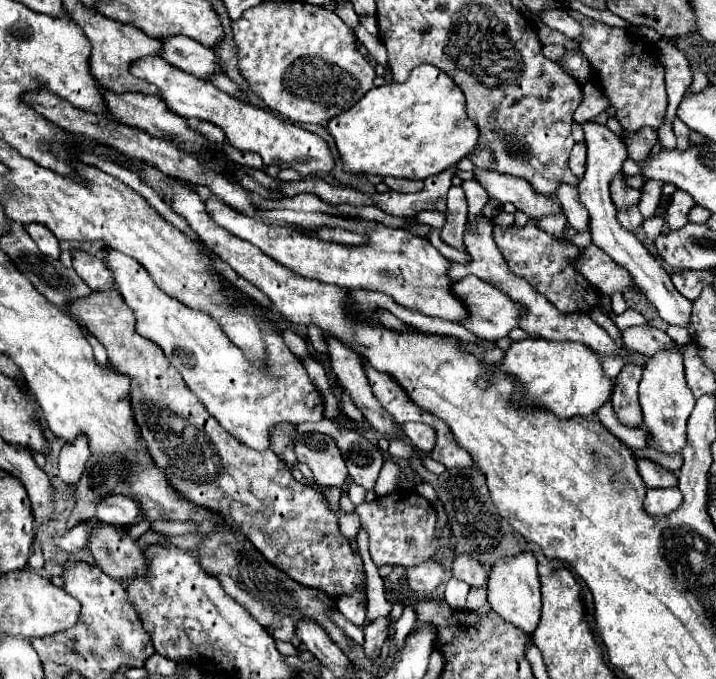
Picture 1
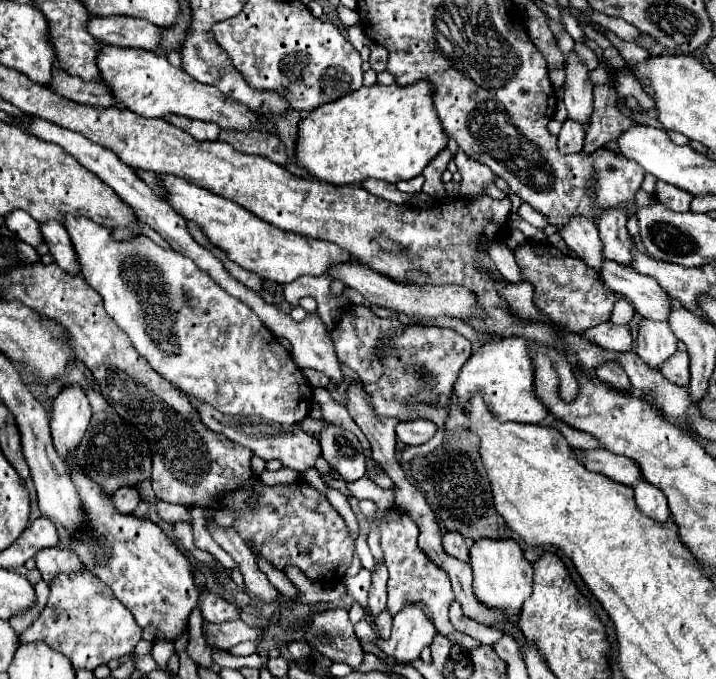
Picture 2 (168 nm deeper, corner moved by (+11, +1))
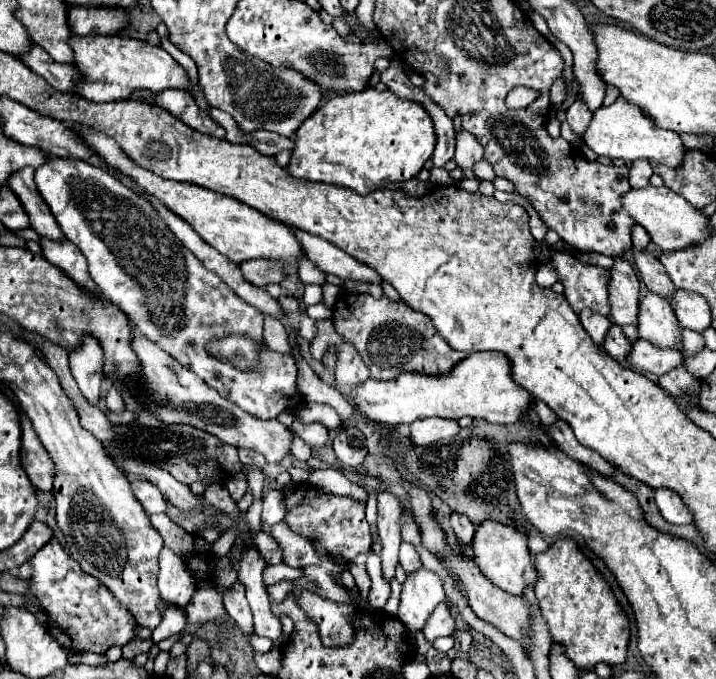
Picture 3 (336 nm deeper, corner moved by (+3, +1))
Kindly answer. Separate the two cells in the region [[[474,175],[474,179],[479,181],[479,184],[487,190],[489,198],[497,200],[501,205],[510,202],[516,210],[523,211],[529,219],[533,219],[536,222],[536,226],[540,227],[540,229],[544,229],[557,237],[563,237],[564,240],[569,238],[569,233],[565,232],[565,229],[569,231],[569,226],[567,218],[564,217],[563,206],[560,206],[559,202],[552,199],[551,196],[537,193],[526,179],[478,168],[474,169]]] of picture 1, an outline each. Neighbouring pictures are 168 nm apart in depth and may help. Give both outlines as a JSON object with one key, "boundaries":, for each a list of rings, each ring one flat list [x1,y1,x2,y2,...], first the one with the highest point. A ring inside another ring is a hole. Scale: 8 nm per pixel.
{"boundaries":[[[478,168,474,169,474,175,474,179,487,190,489,198,497,200,501,205,510,202,516,210,527,214,529,219,564,214,563,206,558,201,537,193,526,179]],[[564,214,548,215,534,219,534,221,540,229,544,229,557,237,563,237,564,240,569,238,569,233,565,232,565,229,569,231,569,226]]]}

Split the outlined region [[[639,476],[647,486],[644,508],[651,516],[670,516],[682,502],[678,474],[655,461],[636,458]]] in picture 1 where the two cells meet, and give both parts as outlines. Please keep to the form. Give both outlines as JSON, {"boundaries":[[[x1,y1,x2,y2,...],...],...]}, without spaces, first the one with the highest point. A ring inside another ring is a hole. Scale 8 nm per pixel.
{"boundaries":[[[636,458,636,466,647,488,676,489,680,486,676,472,665,469,651,459]],[[647,488,644,508,651,516,670,516,682,502,682,490]]]}

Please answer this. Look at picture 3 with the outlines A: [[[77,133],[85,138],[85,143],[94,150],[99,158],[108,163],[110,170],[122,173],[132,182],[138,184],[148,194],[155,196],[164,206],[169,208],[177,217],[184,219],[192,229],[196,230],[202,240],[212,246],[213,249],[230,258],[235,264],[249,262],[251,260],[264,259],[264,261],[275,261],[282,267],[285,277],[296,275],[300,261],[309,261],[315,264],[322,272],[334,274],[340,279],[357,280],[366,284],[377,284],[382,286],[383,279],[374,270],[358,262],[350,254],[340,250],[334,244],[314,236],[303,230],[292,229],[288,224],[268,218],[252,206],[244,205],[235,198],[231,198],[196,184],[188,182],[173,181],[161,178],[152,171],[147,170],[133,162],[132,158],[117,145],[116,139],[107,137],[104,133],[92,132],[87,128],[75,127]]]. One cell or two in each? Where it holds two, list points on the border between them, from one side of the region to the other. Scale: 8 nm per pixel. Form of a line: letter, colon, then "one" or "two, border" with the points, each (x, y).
A: two, border (295, 229), (295, 236), (302, 244), (302, 249), (306, 253), (306, 259)

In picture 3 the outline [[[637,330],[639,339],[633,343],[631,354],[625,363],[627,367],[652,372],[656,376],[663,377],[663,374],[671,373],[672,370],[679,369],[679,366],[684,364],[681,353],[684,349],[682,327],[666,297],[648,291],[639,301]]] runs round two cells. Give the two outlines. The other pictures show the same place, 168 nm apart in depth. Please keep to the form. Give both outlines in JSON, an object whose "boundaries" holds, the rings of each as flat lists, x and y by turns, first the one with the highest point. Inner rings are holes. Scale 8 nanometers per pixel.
{"boundaries":[[[648,291,639,301,637,330,639,339,651,342,660,349,684,349,682,327,668,299,661,294]],[[637,339,633,343,632,351,625,365,635,370,652,372,656,376,671,373,684,364,681,351,660,349,651,342]]]}

